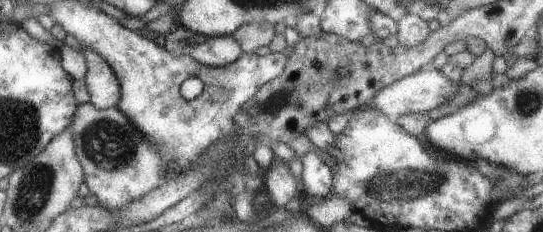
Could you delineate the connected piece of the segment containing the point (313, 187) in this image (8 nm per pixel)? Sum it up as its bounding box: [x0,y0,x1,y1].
[300,151,332,199]

